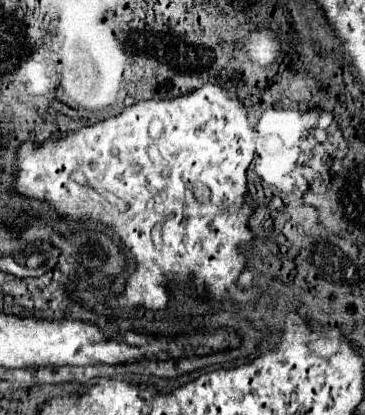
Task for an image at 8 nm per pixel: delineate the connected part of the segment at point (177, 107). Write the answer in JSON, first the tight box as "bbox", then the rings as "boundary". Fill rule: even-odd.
{"bbox":[26,83,258,311],"boundary":[[[206,83],[198,91],[194,91],[190,95],[184,95],[184,97],[176,97],[176,99],[168,99],[168,101],[138,101],[136,105],[124,109],[116,117],[100,121],[94,127],[82,127],[80,131],[76,131],[76,133],[72,133],[72,135],[68,135],[68,137],[64,137],[64,139],[60,139],[56,143],[48,141],[48,143],[44,143],[44,145],[40,145],[36,149],[46,149],[46,175],[48,175],[48,179],[46,179],[44,187],[54,187],[54,191],[26,193],[26,195],[50,201],[56,207],[56,211],[60,211],[66,219],[86,219],[86,217],[100,219],[102,223],[110,225],[120,235],[120,239],[126,243],[126,247],[130,247],[130,251],[134,253],[136,271],[130,275],[124,295],[114,299],[114,305],[120,305],[120,307],[144,305],[146,309],[152,309],[152,311],[164,309],[168,305],[168,301],[170,301],[170,295],[166,291],[166,283],[172,277],[176,277],[176,279],[188,279],[190,277],[190,279],[194,279],[194,287],[196,287],[196,291],[200,295],[204,295],[204,285],[208,285],[208,291],[210,291],[212,297],[224,299],[224,297],[232,295],[234,301],[240,303],[240,305],[244,305],[248,301],[254,301],[258,297],[256,289],[240,291],[238,285],[236,285],[236,281],[238,281],[238,277],[240,277],[240,273],[242,273],[242,269],[244,269],[244,265],[248,261],[248,257],[240,251],[240,243],[252,245],[252,241],[254,241],[254,235],[248,229],[250,209],[248,209],[246,199],[244,199],[244,193],[246,193],[246,169],[248,169],[250,161],[254,159],[254,129],[248,125],[246,109],[238,101],[236,89],[224,89],[218,83]]]}

